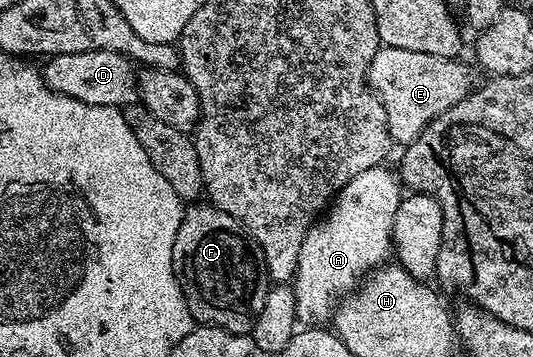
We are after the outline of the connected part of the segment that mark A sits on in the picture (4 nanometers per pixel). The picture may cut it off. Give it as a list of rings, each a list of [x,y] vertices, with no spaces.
[[[386,166],[356,174],[336,193],[328,211],[310,227],[300,246],[292,287],[296,314],[303,325],[325,325],[333,317],[340,298],[349,296],[363,277],[391,259],[394,219],[403,195],[399,177],[395,173],[393,176]]]

